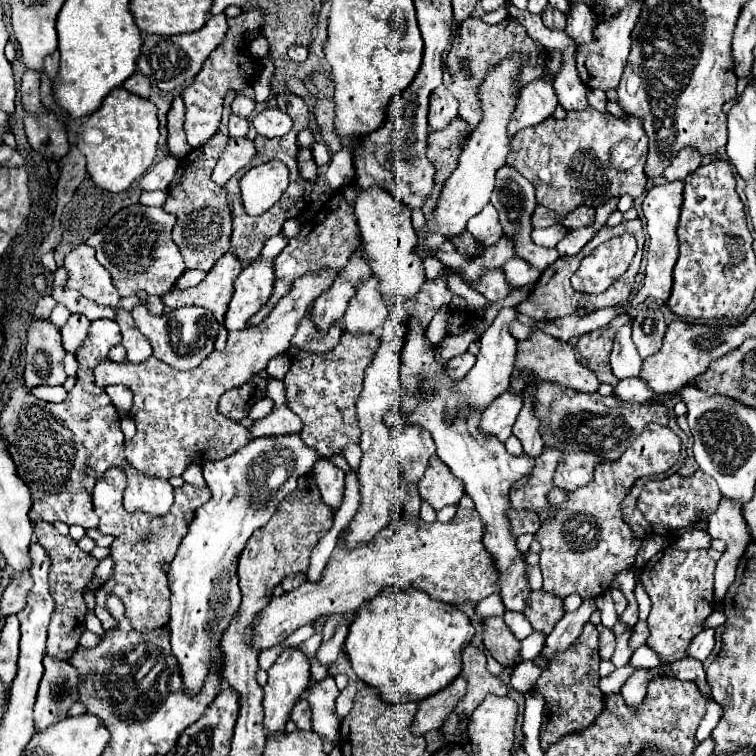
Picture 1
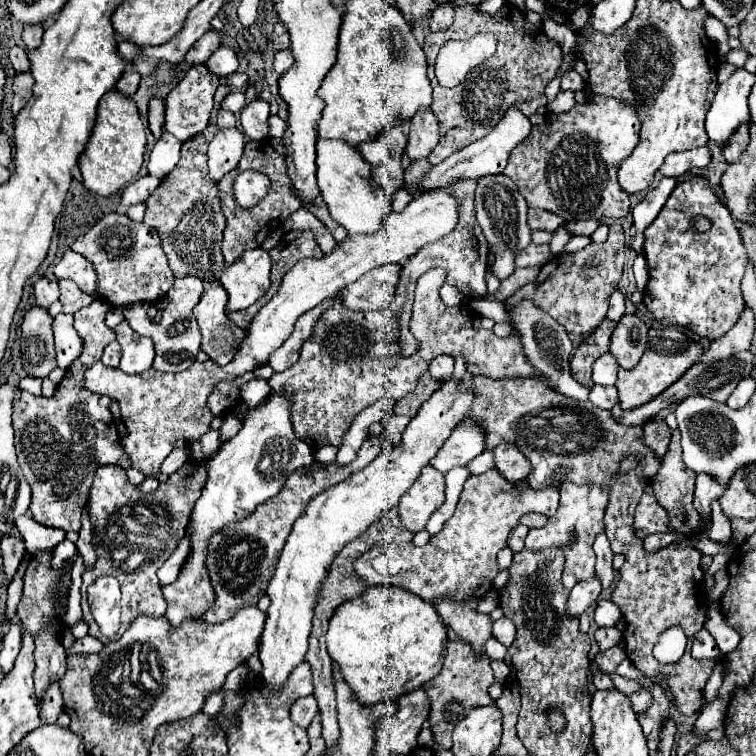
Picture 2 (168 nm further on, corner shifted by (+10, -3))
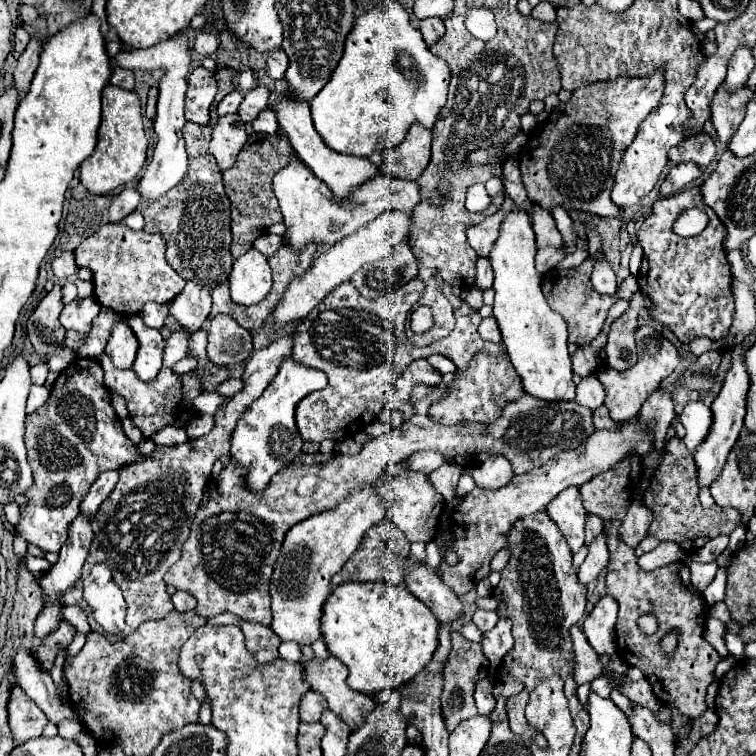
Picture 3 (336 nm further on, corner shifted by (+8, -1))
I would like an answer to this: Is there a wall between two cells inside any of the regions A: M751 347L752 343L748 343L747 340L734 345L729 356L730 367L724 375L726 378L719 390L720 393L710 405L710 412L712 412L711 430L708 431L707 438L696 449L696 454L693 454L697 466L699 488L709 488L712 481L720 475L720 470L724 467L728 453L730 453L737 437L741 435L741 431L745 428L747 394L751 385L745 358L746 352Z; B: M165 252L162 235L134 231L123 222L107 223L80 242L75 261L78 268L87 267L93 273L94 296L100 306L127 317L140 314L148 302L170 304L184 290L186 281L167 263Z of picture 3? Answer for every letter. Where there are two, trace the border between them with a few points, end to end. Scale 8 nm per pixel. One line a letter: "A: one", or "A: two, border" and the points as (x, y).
A: one
B: one

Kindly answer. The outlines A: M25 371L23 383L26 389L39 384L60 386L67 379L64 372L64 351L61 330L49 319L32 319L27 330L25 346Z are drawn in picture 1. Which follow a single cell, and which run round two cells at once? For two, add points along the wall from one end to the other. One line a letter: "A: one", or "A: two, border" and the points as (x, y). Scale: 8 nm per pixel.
A: one

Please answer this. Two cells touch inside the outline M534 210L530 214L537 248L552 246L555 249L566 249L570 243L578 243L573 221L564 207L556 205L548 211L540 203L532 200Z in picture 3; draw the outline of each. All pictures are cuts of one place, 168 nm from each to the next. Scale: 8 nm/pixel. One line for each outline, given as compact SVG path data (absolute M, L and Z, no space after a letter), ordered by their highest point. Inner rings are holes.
M532 200L534 210L530 214L537 248L552 246L555 249L566 249L564 239L558 232L557 224L548 209Z
M556 205L550 210L552 218L554 218L558 232L561 233L562 238L564 239L566 248L570 247L570 243L578 243L577 233L573 229L573 221L568 215L568 212L564 207Z

